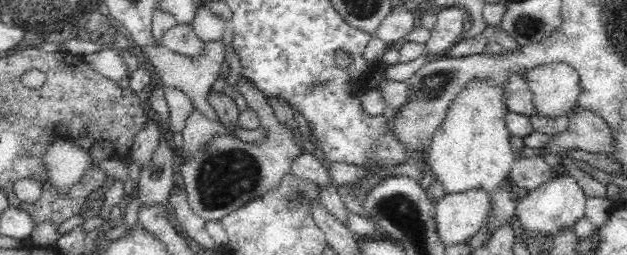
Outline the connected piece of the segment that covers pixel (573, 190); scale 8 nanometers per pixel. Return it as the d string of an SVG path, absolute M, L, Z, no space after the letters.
M561 175L555 177L553 180L539 186L536 190L530 192L529 196L517 203L516 212L521 223L525 228L523 238L526 233L531 235L556 235L558 230L563 227L574 227L575 220L585 215L585 207L588 197L585 195L584 189L579 186L577 178L568 175Z

